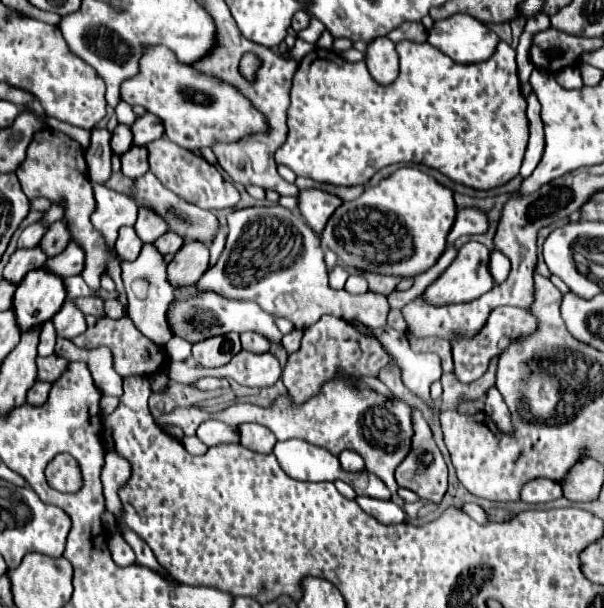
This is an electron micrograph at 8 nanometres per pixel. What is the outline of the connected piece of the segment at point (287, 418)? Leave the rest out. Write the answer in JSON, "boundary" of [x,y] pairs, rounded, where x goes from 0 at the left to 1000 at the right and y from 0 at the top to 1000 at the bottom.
{"boundary":[[[546,627],[533,637],[533,643],[517,653],[503,666],[483,666],[480,653],[464,653],[450,669],[427,669],[417,663],[387,663],[368,676],[338,676],[328,669],[291,673],[281,683],[268,683],[258,689],[265,702],[291,699],[305,709],[305,715],[321,715],[325,702],[341,692],[358,689],[384,702],[397,702],[401,696],[427,696],[444,702],[460,725],[474,722],[503,722],[507,729],[543,738],[550,748],[560,748],[570,738],[583,738],[599,748],[606,758],[606,775],[629,785],[639,801],[656,814],[656,788],[652,771],[672,755],[679,742],[685,702],[682,702],[682,673],[669,660],[646,660],[616,640],[593,640],[573,633],[570,627]]]}

